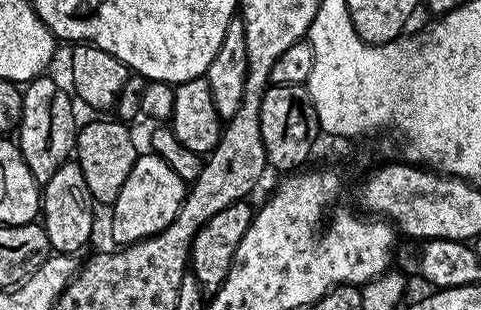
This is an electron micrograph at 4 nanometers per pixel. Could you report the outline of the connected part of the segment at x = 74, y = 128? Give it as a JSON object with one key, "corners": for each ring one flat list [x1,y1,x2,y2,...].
{"corners":[[49,75,34,77,24,86,21,94,21,120,19,122,19,148,31,175,38,183,44,183,70,160,77,143,79,120,73,114,74,98,70,90,65,89]]}

